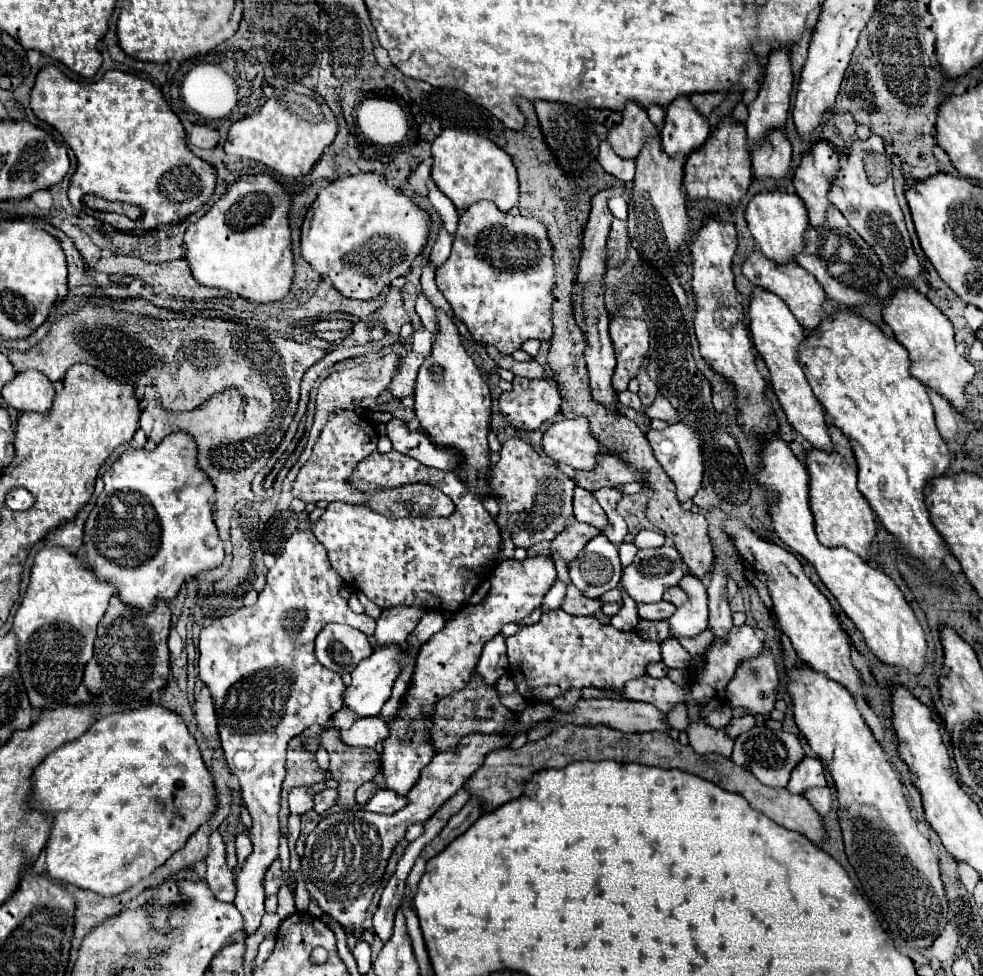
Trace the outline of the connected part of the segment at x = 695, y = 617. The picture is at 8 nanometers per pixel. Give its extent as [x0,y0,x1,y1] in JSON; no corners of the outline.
[669,573,707,639]

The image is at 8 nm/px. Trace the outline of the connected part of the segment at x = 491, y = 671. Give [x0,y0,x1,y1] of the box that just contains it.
[477,635,507,685]

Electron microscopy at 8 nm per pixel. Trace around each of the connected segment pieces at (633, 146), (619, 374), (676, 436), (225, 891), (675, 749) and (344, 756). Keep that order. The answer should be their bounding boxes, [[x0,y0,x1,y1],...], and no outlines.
[[607,101,659,159],[609,315,650,393],[647,423,703,503],[205,831,235,903],[465,725,827,845],[321,727,381,809]]

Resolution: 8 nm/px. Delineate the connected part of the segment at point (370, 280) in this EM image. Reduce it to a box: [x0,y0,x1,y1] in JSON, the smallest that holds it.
[301,173,431,301]

